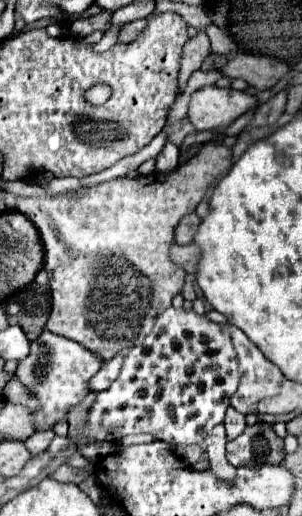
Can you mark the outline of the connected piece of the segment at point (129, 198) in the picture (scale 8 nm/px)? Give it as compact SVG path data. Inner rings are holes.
M214 140L214 142L204 144L204 148L192 160L188 160L186 164L182 164L176 170L166 172L166 174L164 172L154 172L154 174L136 176L136 178L114 178L114 180L108 180L108 182L102 182L102 184L96 184L96 186L90 186L90 188L78 188L74 192L58 194L58 196L52 196L52 198L46 198L46 196L42 196L42 198L18 196L16 198L18 212L22 212L26 218L30 218L36 224L36 228L40 230L42 242L44 242L44 268L46 268L46 272L50 276L50 288L52 288L52 312L50 312L50 318L46 322L46 330L50 330L52 334L58 334L58 336L64 336L64 338L70 338L70 340L82 344L86 350L90 350L92 354L100 356L104 362L108 362L118 352L122 352L122 350L126 350L130 346L140 344L140 340L152 330L156 316L160 312L164 312L164 308L172 306L172 298L176 294L180 294L182 286L184 286L186 272L170 260L170 248L174 246L174 230L176 230L178 222L182 220L182 216L192 214L196 210L196 206L204 198L204 194L212 186L212 182L220 174L224 174L224 170L230 170L230 166L232 166L232 150L222 146L220 140ZM104 266L106 266L106 292L92 292L94 282L98 280L98 274L102 274Z

